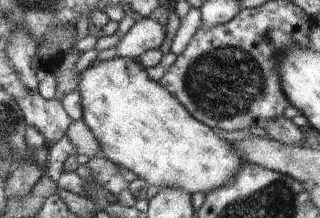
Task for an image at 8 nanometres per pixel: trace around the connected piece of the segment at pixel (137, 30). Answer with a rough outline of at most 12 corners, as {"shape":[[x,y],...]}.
{"shape":[[143,18],[119,39],[116,55],[139,61],[159,49],[165,27]]}

